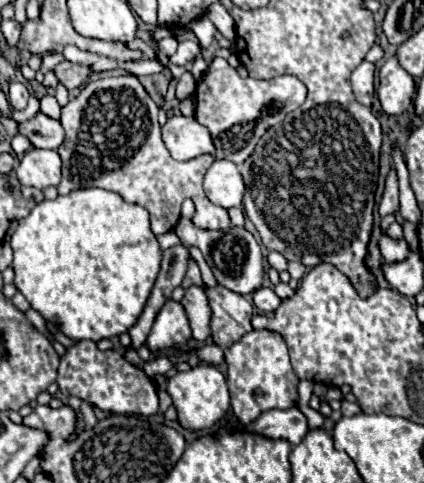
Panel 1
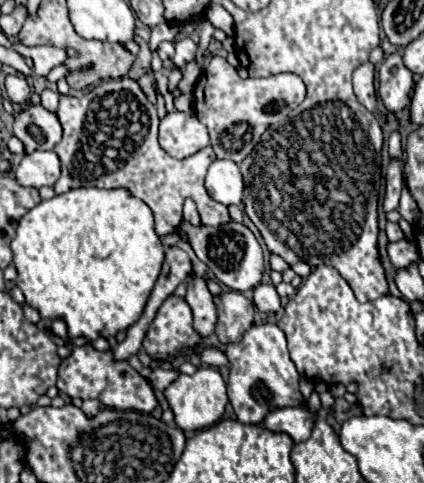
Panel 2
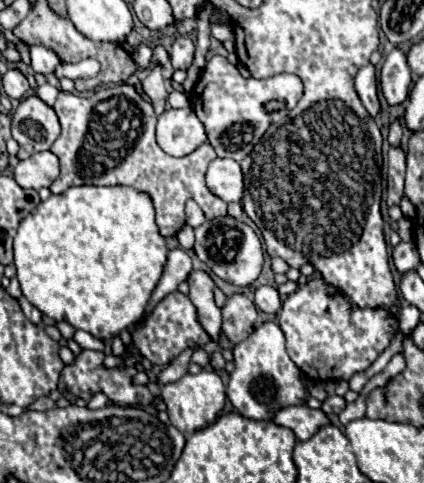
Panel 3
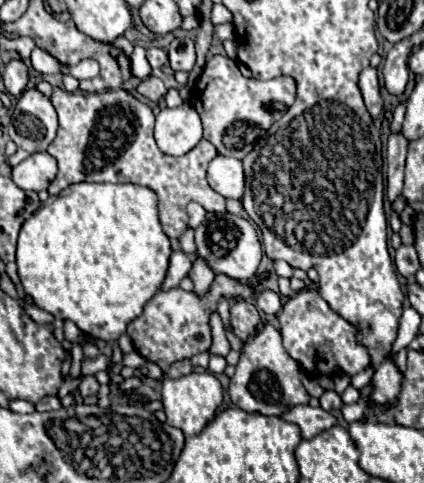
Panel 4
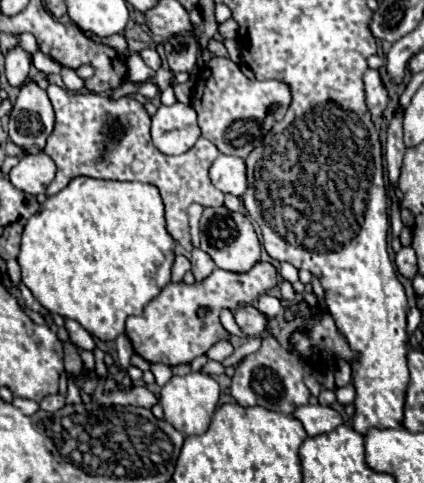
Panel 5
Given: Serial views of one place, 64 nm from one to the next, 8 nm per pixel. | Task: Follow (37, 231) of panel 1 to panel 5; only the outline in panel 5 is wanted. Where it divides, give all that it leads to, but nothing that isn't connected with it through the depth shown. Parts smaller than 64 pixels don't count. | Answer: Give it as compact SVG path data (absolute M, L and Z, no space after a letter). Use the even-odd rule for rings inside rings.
M78 176L74 180L70 180L70 184L60 190L56 196L46 198L46 202L40 206L38 214L34 214L22 234L22 248L18 254L18 264L22 268L22 282L30 288L30 292L34 294L34 298L48 308L50 312L56 312L64 318L72 318L76 320L82 328L86 328L94 338L98 340L116 340L118 334L124 332L124 320L128 316L136 316L144 310L144 306L156 298L162 288L170 282L170 272L172 272L172 264L174 264L174 240L166 230L166 220L164 220L164 204L160 198L160 192L156 186L152 184L144 184L144 182L118 182L118 180L98 180L98 178L88 178L88 176Z

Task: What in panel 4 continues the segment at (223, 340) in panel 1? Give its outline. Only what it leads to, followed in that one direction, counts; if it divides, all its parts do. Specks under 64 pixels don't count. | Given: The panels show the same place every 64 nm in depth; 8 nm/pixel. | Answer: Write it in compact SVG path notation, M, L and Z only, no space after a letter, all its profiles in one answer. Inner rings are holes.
M236 300L230 306L230 320L234 326L234 334L240 340L248 340L256 334L256 328L260 326L260 312L252 302Z

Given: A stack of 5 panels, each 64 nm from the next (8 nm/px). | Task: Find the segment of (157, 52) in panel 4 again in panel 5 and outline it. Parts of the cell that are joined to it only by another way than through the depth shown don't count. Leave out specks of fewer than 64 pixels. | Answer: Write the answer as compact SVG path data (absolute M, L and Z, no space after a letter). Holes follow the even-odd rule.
M144 48L144 50L140 50L140 56L142 56L142 60L144 60L152 70L161 68L161 58L158 56L158 52L156 52L154 48Z

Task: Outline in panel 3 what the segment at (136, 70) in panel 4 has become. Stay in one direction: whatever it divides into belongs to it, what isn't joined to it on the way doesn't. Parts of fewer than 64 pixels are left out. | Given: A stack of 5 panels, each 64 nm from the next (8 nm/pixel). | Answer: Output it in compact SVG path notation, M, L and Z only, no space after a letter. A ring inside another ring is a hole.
M140 44L140 46L136 46L132 58L134 58L138 70L146 70L146 68L150 66L150 56L152 56L152 48L150 48L148 44Z

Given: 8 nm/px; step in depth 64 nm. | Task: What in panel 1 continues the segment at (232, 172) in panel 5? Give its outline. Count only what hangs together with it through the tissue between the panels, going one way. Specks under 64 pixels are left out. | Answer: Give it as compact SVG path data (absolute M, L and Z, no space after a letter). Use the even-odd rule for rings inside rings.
M214 160L204 176L204 190L208 200L222 208L240 206L244 196L244 182L238 166L228 160Z

